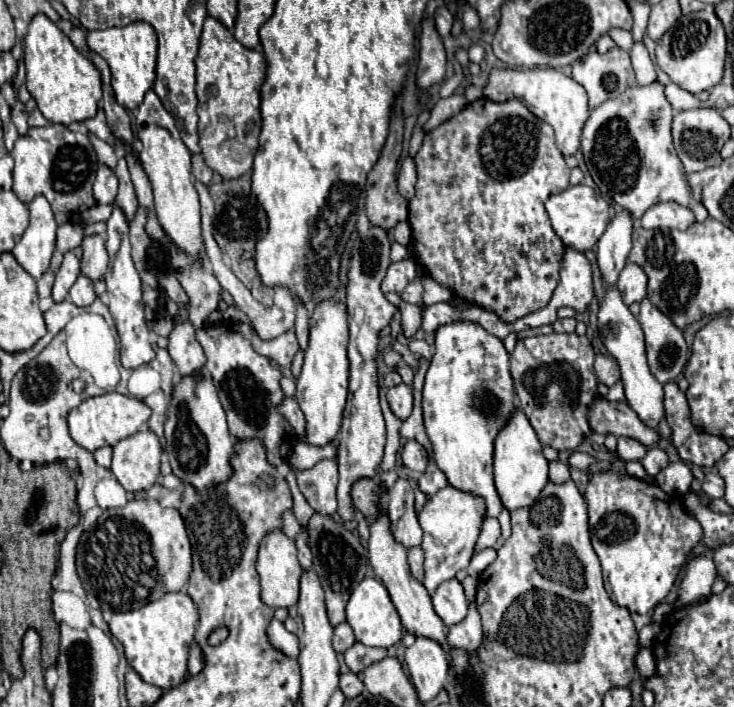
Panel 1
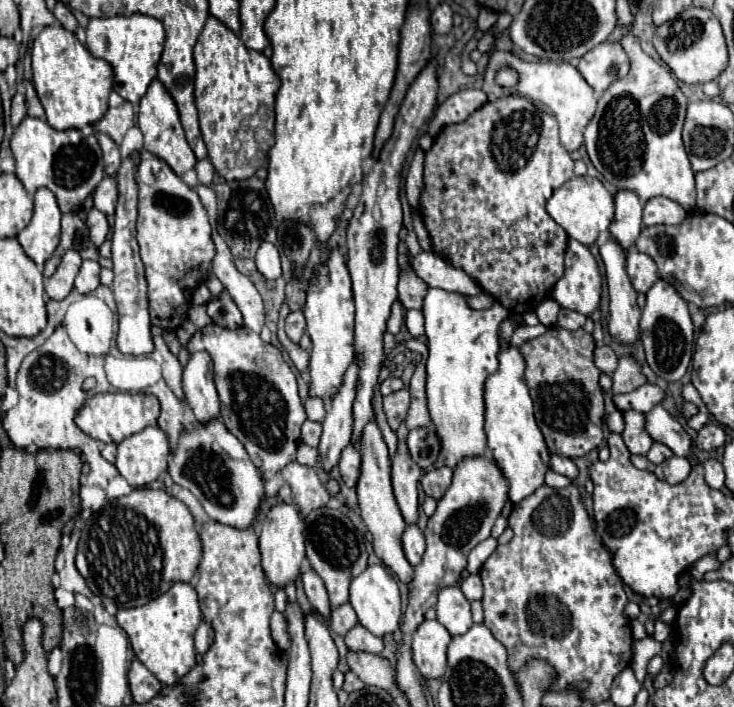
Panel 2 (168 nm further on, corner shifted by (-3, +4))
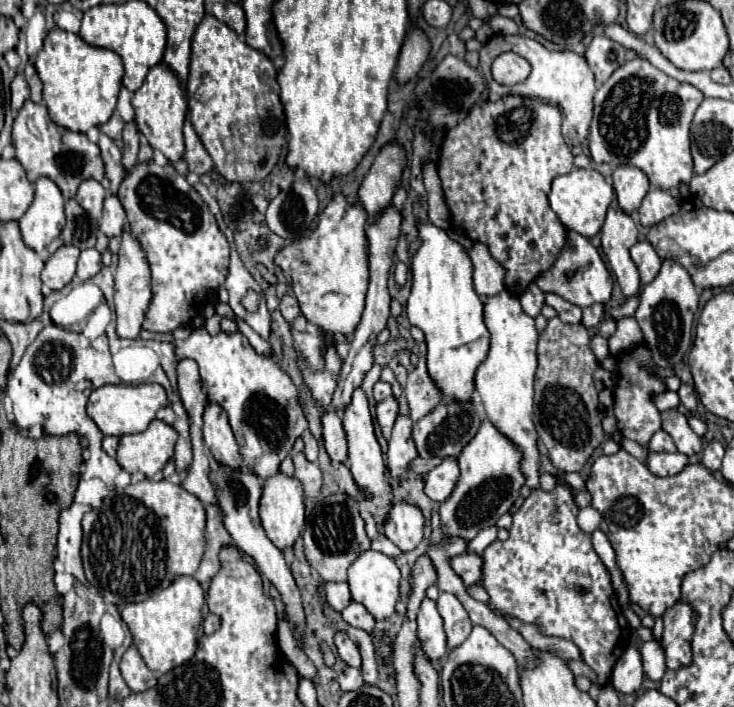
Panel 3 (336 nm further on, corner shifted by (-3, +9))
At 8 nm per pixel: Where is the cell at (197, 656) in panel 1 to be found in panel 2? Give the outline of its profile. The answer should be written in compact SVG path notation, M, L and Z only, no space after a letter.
M201 622L197 632L195 632L195 650L197 650L197 654L203 656L209 650L211 642L213 642L213 630L207 622Z

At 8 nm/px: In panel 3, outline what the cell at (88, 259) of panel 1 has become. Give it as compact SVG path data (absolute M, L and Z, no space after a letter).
M87 179L79 185L77 189L77 203L91 215L91 217L101 217L103 211L103 199L107 197L107 191L103 189L103 185L95 179Z

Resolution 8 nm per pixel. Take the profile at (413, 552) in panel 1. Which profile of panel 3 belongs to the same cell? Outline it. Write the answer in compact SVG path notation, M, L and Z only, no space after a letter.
M395 501L383 523L383 535L393 541L403 553L415 549L423 539L423 513L417 505Z

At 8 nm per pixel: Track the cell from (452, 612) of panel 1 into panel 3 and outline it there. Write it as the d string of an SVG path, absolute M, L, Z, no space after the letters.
M439 593L437 607L439 607L443 625L445 625L447 649L457 649L469 637L473 623L469 619L467 611L463 609L463 605L459 603L459 599L451 593Z

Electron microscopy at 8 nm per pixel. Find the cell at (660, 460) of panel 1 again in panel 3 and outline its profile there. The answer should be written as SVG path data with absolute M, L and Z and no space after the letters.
M663 429L657 431L653 437L651 437L651 443L649 443L649 451L667 451L667 453L675 453L677 447L671 439L669 433L665 433Z

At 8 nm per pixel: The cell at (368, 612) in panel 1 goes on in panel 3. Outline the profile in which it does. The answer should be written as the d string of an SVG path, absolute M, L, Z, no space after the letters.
M363 551L351 565L349 565L349 587L351 587L351 597L353 601L365 605L369 609L369 613L381 621L393 615L395 611L395 603L399 599L399 567L395 565L395 561L391 557L387 557L385 553L379 551Z

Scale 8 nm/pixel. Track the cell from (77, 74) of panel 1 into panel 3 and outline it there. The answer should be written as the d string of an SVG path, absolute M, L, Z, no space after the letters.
M51 29L43 51L35 59L35 67L43 83L43 103L53 123L77 133L87 133L91 127L101 127L109 121L123 79L123 61L115 51L87 45L75 33Z

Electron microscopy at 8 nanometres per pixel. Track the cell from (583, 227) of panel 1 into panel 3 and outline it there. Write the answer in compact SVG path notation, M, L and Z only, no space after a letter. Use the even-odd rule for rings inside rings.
M588 137L583 143L570 147L574 152L573 171L569 171L569 173L565 173L565 175L561 175L553 181L553 187L551 187L551 193L549 193L549 203L551 203L551 209L557 213L557 217L561 219L561 223L567 229L571 229L571 231L575 231L583 237L593 237L595 233L599 233L599 229L605 221L605 213L607 213L609 205L615 201L616 195L612 185L612 175L609 176L609 181L607 181L607 177L593 167L595 162L590 157ZM583 143L587 143L587 153L585 153ZM581 153L591 159L591 167L575 167L575 157L581 155Z

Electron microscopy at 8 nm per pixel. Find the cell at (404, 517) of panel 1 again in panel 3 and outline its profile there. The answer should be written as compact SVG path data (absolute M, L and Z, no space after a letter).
M397 415L391 439L389 439L389 451L387 451L387 467L393 477L403 475L403 471L409 467L409 461L417 457L415 441L411 437L413 421L409 415Z

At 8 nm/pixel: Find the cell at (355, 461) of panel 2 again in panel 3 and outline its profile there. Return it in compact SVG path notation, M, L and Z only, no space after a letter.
M323 411L321 425L323 425L323 441L325 441L327 455L333 461L345 463L345 459L347 459L347 441L345 441L345 431L341 429L339 413Z

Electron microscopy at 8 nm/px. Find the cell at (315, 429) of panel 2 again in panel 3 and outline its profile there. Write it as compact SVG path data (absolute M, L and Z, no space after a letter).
M303 431L303 441L305 441L305 457L311 461L311 463L317 463L317 441L315 437L309 433L309 431Z

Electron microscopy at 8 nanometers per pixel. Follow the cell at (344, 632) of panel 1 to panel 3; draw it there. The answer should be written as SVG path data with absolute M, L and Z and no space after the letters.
M323 583L325 587L325 599L327 605L335 611L345 609L345 605L349 605L351 601L351 593L349 593L349 585L347 583Z

